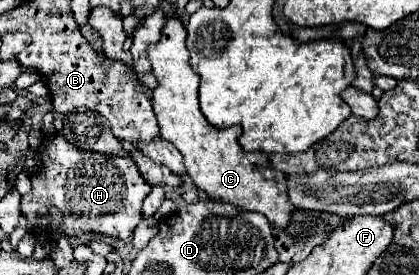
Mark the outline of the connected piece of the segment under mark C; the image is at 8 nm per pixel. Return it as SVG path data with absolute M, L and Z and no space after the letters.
M173 17L165 23L157 45L149 47L151 73L157 77L159 87L153 91L153 111L157 115L161 135L169 139L183 155L183 165L191 181L205 191L213 201L225 201L239 211L263 213L269 223L283 229L291 223L295 205L287 199L287 175L275 169L265 153L247 153L239 145L241 127L215 129L199 109L199 79L189 67L189 53L185 47L185 27Z

